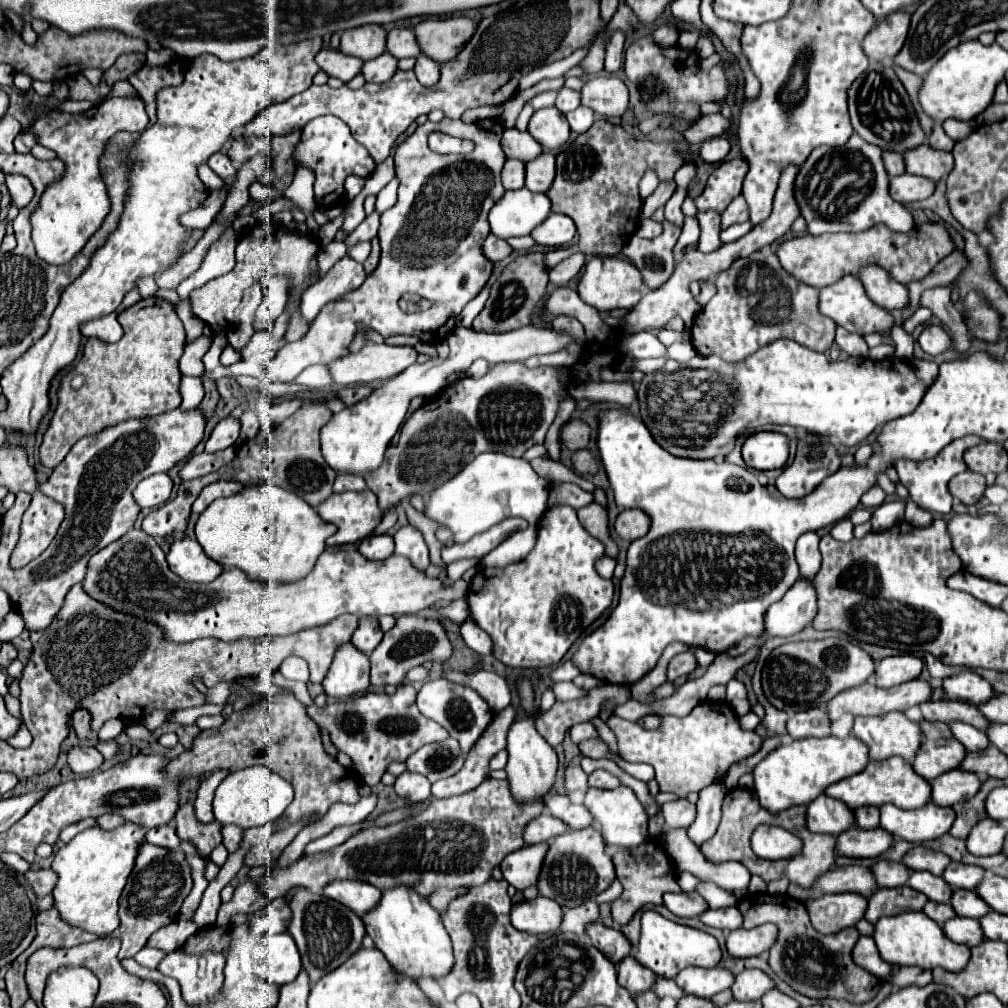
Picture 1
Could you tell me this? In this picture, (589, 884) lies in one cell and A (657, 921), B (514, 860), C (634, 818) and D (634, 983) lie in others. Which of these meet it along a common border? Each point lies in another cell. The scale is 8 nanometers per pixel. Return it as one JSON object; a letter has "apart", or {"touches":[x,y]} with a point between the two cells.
{"A":"apart","B":{"touches":[542,863]},"C":{"touches":[601,835]},"D":"apart"}

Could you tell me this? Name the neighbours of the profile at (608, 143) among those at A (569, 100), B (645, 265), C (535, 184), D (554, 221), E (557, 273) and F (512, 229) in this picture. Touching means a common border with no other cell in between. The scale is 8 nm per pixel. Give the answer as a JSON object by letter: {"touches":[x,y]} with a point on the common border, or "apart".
{"A":"apart","B":{"touches":[626,242]},"C":{"touches":[554,174]},"D":{"touches":[567,216]},"E":{"touches":[581,252]},"F":{"touches":[549,200]}}

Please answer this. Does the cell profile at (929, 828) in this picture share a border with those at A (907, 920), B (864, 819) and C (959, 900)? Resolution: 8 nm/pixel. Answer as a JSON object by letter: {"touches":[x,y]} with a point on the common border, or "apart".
{"A":"apart","B":{"touches":[879,816]},"C":"apart"}

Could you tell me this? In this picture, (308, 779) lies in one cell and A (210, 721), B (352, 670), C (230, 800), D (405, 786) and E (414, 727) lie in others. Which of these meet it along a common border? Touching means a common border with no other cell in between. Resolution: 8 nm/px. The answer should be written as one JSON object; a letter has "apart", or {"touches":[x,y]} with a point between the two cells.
{"A":{"touches":[214,728]},"B":"apart","C":{"touches":[277,774]},"D":"apart","E":{"touches":[310,719]}}

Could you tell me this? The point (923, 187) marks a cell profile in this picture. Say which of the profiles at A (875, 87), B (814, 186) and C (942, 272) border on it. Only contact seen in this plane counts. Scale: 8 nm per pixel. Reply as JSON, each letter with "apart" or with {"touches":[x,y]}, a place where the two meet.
{"A":"apart","B":{"touches":[894,198]},"C":"apart"}

